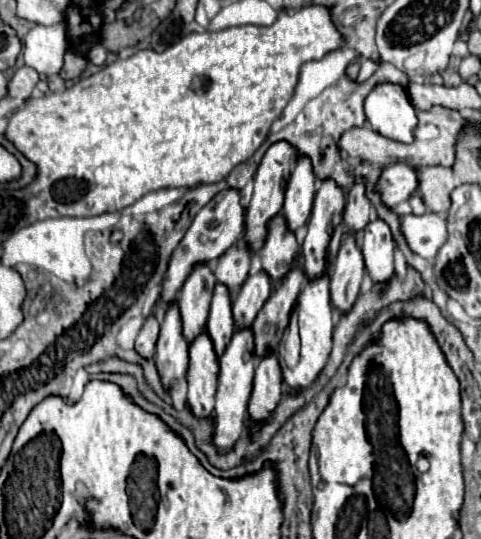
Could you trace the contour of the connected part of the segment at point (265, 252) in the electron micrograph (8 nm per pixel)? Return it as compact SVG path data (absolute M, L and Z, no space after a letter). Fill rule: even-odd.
M275 215L267 223L265 243L257 251L263 263L263 269L269 273L273 281L279 281L293 267L297 251L299 251L299 245L295 241L295 233L289 231L283 215Z

